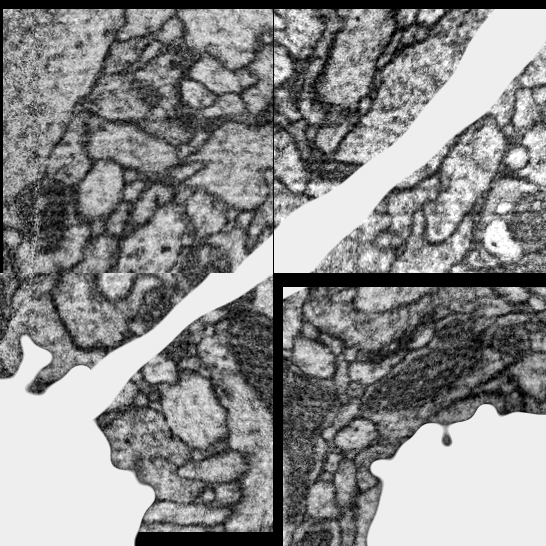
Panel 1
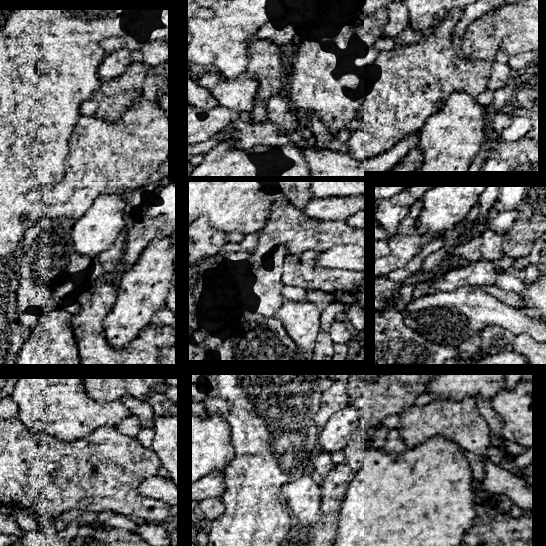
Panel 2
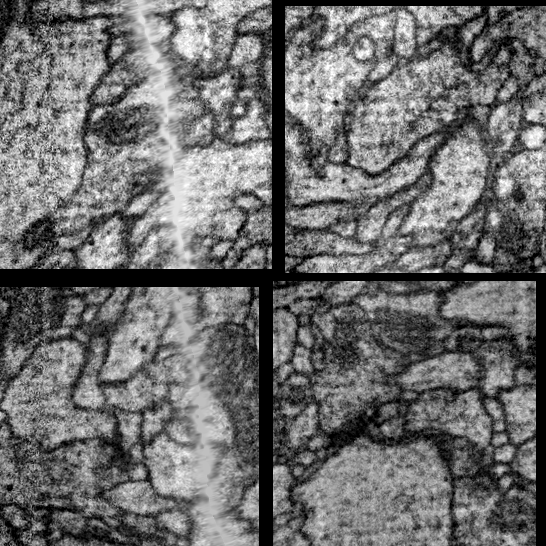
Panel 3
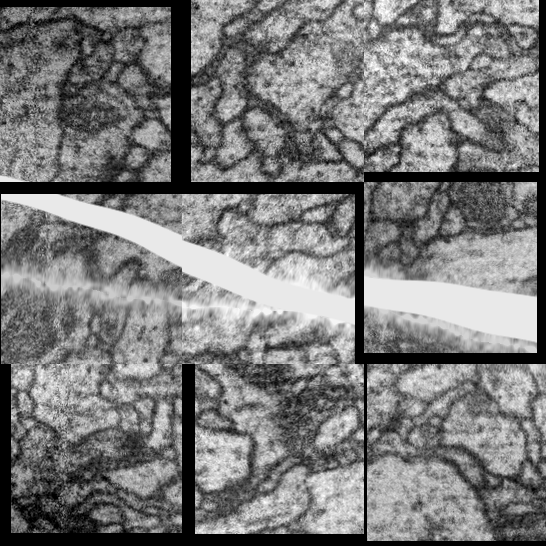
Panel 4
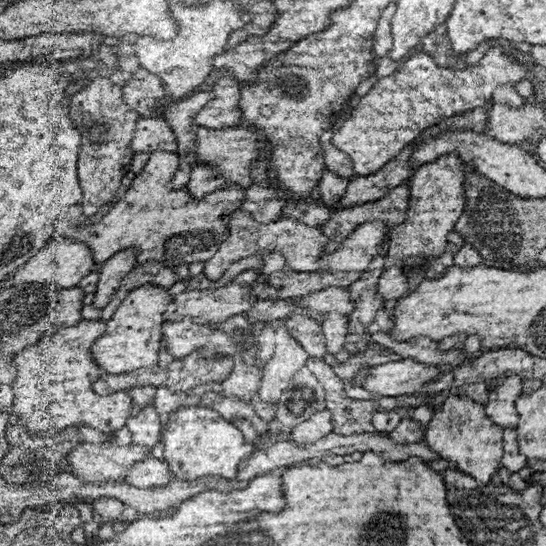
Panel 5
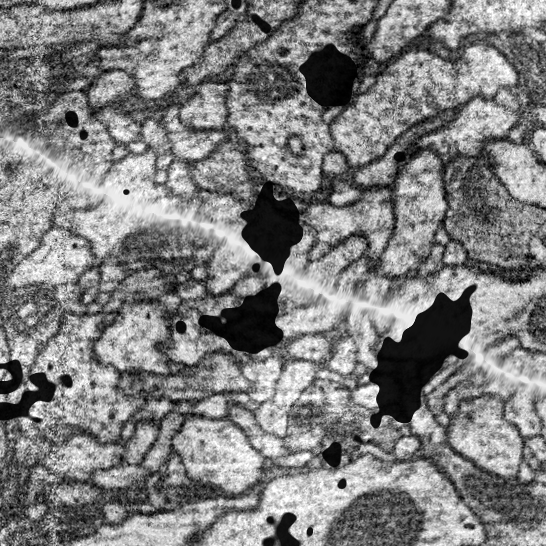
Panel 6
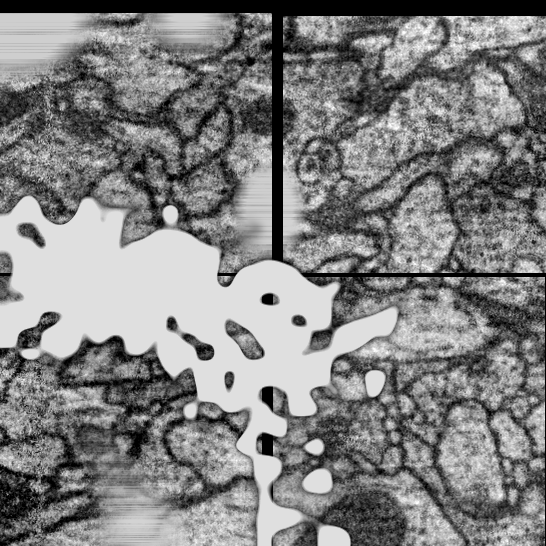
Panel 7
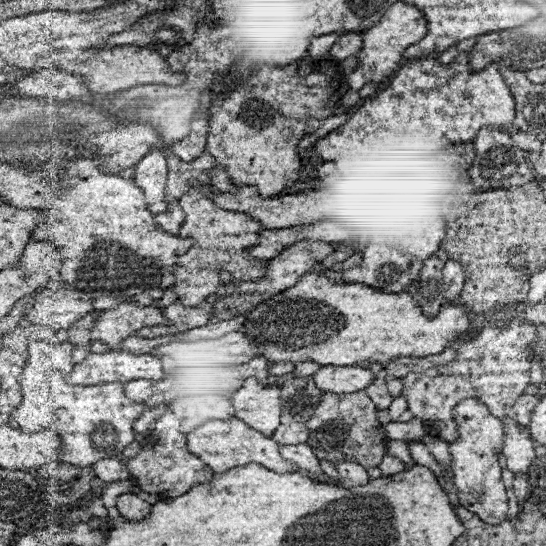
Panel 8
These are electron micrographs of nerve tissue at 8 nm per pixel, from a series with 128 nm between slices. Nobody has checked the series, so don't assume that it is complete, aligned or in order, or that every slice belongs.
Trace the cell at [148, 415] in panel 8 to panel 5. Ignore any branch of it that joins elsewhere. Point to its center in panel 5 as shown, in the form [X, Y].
[141, 397]

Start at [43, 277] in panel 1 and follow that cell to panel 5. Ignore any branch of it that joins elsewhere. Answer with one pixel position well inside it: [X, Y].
[53, 389]

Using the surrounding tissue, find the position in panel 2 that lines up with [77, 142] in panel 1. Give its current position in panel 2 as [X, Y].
[76, 168]

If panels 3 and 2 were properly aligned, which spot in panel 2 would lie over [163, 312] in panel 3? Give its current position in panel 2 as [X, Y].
[161, 293]

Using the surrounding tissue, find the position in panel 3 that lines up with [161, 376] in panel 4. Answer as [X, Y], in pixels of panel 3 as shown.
[148, 391]

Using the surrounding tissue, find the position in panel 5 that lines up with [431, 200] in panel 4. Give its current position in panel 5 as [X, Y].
[450, 235]

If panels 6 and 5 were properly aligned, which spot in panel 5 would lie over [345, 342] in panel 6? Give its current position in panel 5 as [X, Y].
[329, 326]

